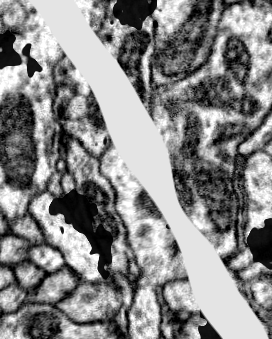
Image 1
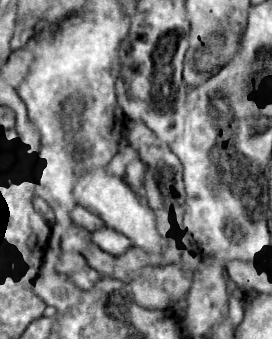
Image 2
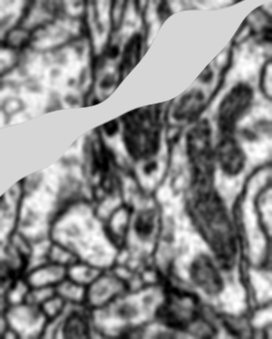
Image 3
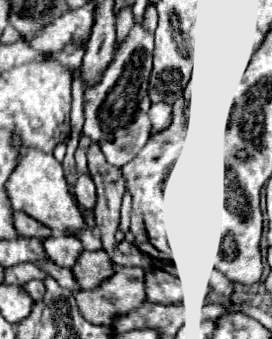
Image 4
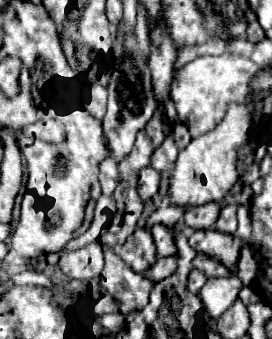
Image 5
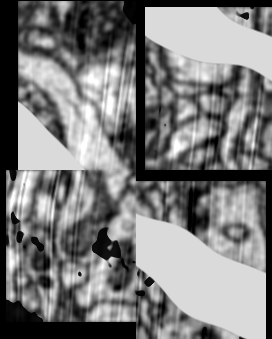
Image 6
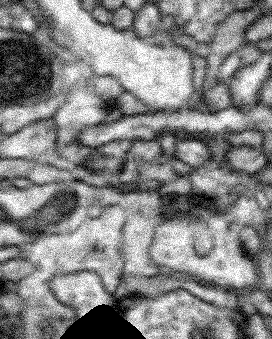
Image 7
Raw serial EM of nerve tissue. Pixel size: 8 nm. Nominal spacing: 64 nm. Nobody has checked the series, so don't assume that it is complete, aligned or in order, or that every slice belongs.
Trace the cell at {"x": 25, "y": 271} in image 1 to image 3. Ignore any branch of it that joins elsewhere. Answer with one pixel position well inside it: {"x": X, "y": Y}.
{"x": 69, "y": 291}

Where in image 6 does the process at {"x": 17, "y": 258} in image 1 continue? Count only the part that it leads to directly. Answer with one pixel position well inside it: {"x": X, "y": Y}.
{"x": 204, "y": 130}

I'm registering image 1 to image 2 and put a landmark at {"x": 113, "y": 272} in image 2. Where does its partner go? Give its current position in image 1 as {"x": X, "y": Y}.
{"x": 47, "y": 292}

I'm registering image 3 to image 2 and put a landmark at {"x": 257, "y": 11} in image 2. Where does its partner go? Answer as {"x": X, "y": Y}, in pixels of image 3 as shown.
{"x": 240, "y": 48}

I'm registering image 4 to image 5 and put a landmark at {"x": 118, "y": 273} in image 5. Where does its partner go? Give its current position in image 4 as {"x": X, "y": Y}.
{"x": 122, "y": 291}

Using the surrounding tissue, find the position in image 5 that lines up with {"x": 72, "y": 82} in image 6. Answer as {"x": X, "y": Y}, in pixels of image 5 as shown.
{"x": 247, "y": 79}

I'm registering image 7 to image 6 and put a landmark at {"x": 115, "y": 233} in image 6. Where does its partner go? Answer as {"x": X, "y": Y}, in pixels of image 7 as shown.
{"x": 52, "y": 240}

